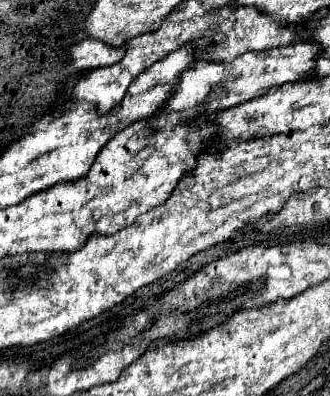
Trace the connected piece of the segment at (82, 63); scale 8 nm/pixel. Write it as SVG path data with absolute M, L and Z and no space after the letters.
M94 38L84 40L70 48L70 60L80 70L96 70L110 64L116 64L122 60L126 46L114 48L106 42L96 42Z

